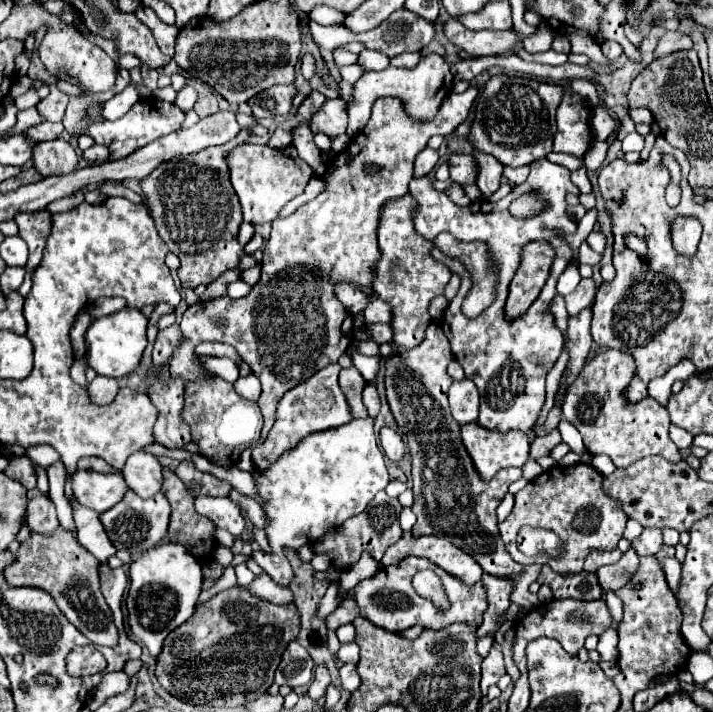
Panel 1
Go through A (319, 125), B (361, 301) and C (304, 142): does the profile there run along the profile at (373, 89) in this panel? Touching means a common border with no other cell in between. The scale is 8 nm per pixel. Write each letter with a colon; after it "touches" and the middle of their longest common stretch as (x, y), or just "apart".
A: touches (347, 121)
B: apart
C: apart

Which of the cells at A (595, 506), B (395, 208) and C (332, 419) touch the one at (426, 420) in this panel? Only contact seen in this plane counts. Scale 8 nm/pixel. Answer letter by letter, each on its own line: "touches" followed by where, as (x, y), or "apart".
A: touches (510, 553)
B: touches (421, 342)
C: apart

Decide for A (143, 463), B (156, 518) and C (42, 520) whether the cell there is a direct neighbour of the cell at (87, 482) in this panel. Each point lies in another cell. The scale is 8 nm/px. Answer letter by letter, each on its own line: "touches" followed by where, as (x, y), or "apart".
A: touches (125, 480)
B: touches (115, 504)
C: apart

